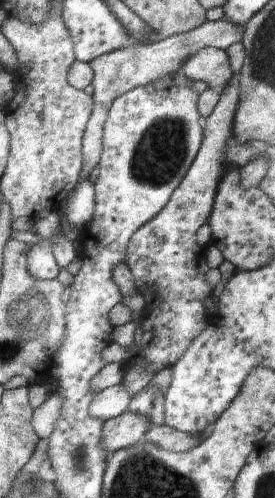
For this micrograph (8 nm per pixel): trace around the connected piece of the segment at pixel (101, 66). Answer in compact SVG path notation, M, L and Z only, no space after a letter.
M222 19L219 22L205 21L203 25L198 26L196 29L193 29L188 33L173 35L167 37L166 39L154 41L153 43L136 43L133 41L133 43L129 44L127 47L114 50L109 54L104 54L103 57L97 57L95 61L90 62L89 66L93 71L93 82L91 84L94 85L95 89L93 95L95 101L95 111L92 114L91 121L87 123L86 136L83 138L84 164L82 167L82 173L86 174L86 176L90 176L94 168L96 168L96 166L98 166L100 163L102 153L103 125L105 124L108 110L112 105L112 102L115 102L117 97L122 96L122 94L129 93L137 87L150 85L152 82L159 81L163 77L168 77L169 75L180 72L183 65L195 54L196 51L209 47L227 51L237 41L241 41L243 32L240 31L240 26L241 25L231 24L225 19Z

